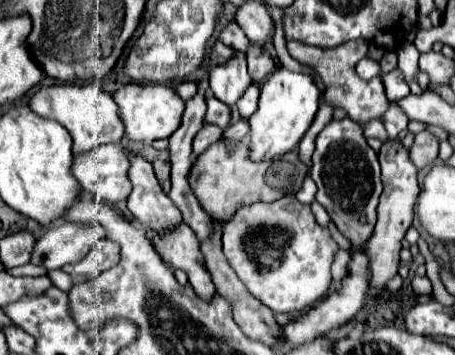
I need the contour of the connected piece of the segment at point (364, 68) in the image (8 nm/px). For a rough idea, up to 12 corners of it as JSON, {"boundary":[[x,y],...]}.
{"boundary":[[370,57],[358,61],[356,71],[364,79],[380,75],[380,65]]}

